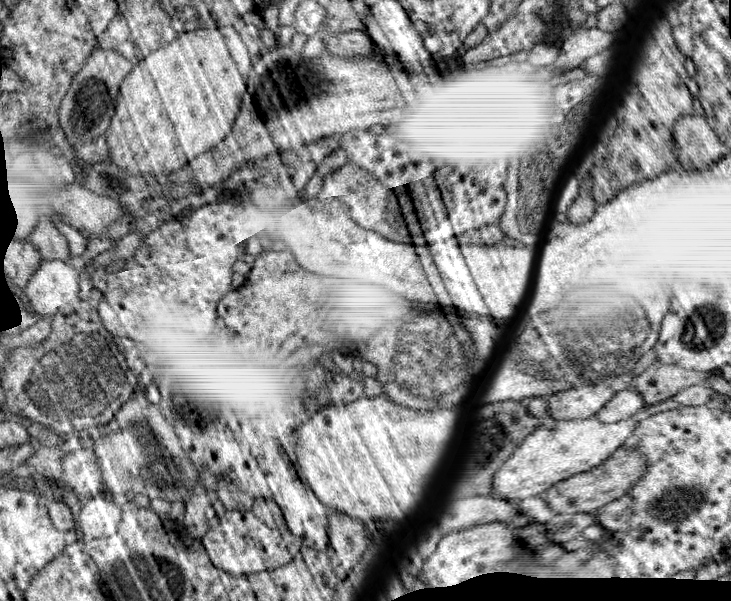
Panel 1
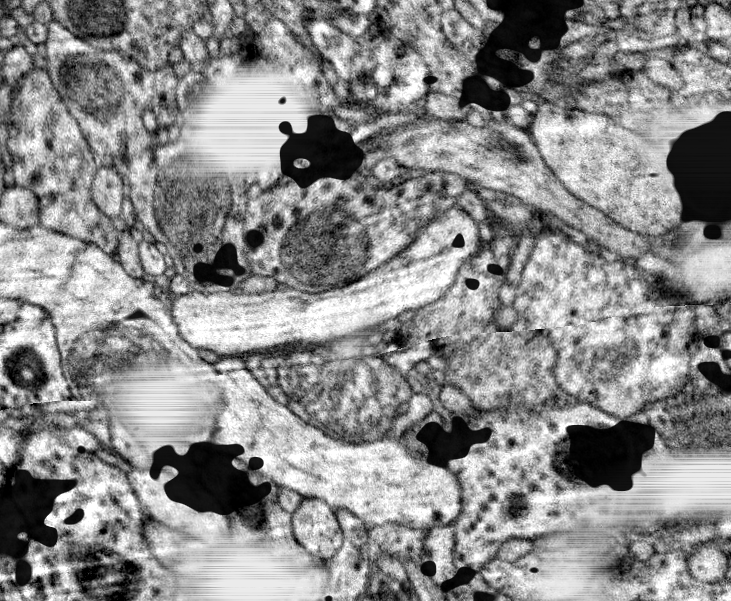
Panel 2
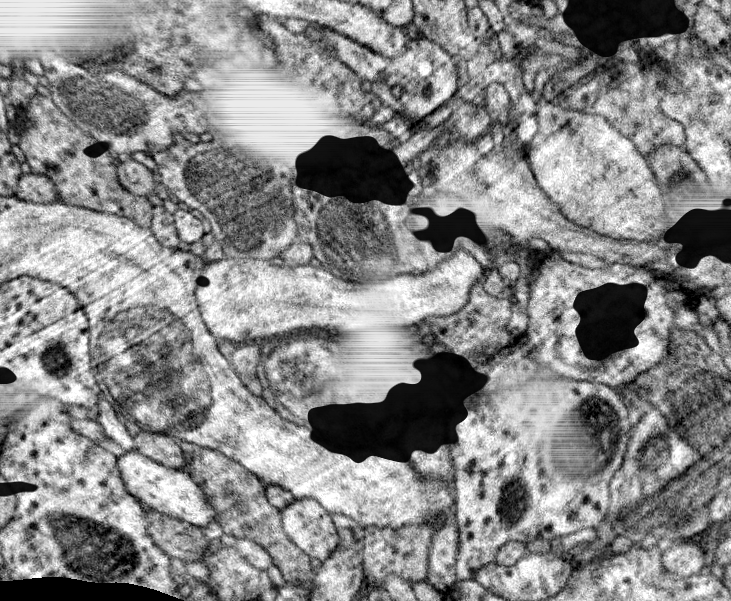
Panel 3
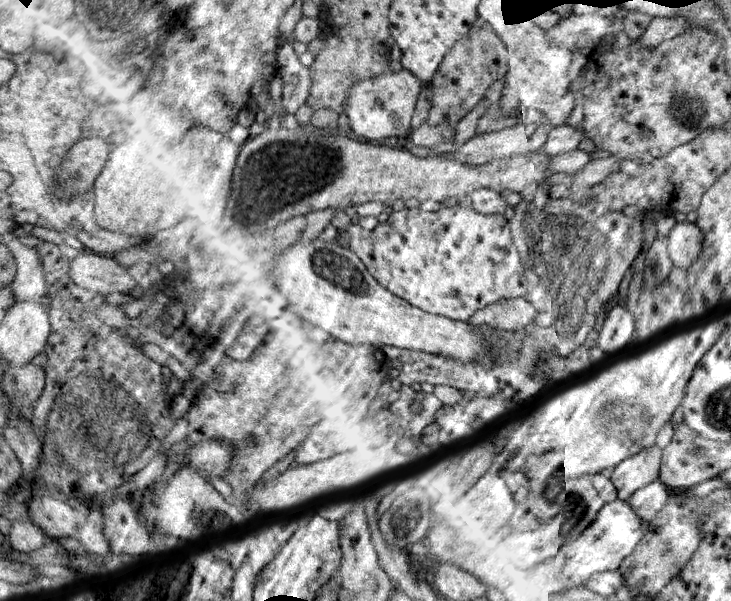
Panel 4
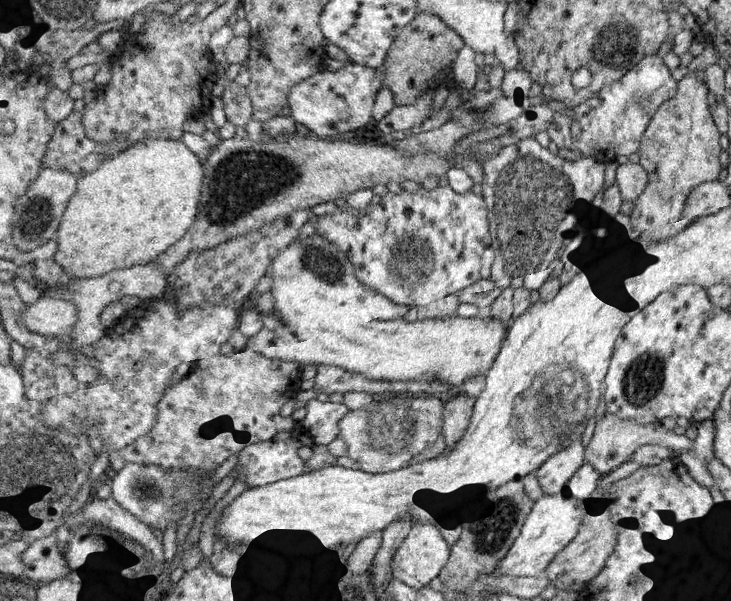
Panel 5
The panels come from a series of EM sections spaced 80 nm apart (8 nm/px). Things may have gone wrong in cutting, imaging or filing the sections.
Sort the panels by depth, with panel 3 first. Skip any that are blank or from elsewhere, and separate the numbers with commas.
3, 2, 1, 5, 4

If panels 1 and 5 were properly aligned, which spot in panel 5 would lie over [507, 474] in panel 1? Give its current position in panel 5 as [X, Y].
[518, 549]

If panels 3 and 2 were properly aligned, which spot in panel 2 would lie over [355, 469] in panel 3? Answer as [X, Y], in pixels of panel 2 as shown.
[360, 467]

